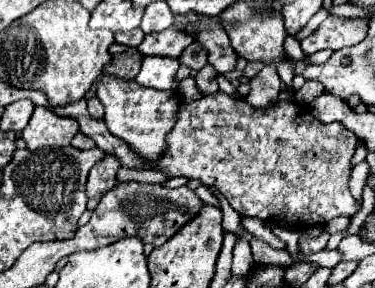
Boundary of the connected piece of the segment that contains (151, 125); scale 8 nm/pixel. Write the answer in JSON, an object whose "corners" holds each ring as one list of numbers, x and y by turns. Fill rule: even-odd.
{"corners":[[102,75,98,81,96,97,104,105,104,123,108,125,108,131,112,135,126,141,146,161,154,163,164,153,164,135,174,127,176,113,180,109,180,97,176,91,156,91,150,87,142,87,136,81]]}

